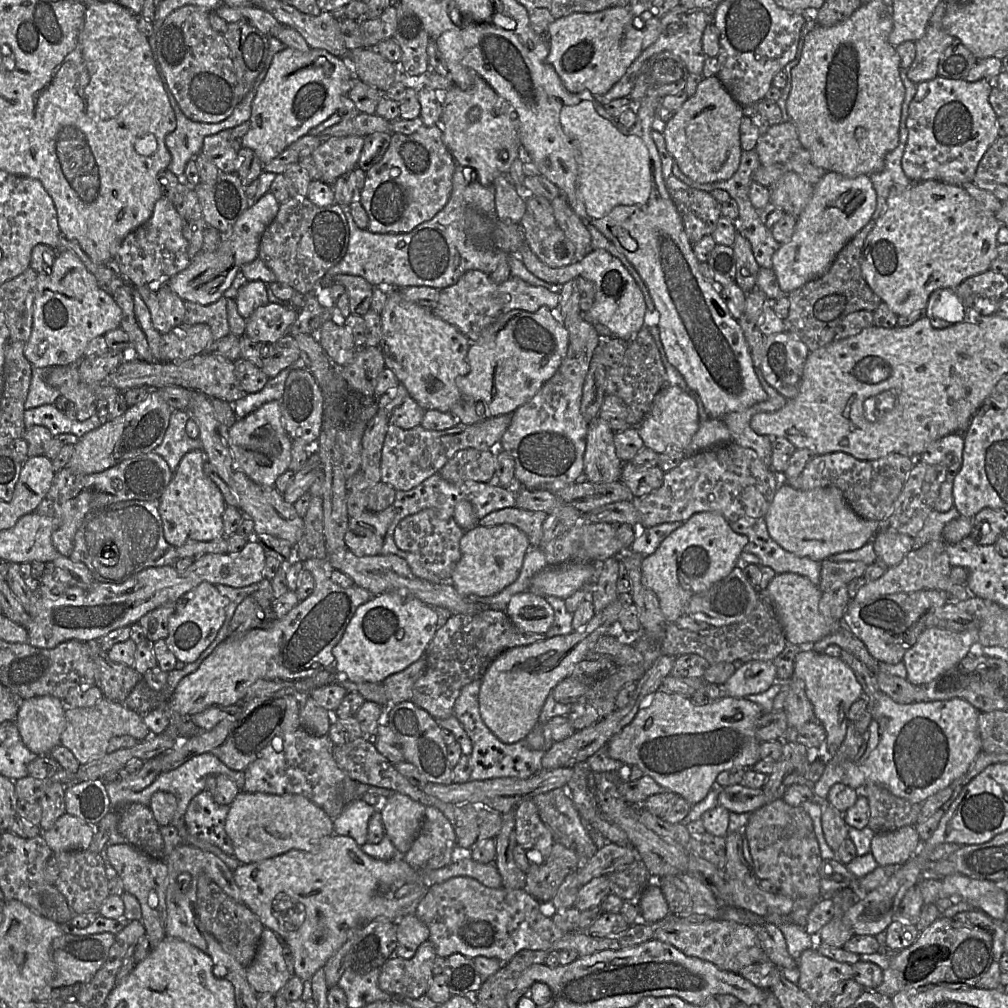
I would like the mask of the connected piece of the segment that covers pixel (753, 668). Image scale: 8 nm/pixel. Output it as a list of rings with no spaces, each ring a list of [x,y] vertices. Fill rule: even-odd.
[[[751,660],[737,668],[722,685],[723,694],[745,698],[768,690],[777,682],[777,668],[773,661]]]

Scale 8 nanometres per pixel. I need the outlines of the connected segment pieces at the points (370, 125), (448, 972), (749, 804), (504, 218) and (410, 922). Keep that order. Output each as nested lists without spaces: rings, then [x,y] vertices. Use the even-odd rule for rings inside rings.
[[[359,113],[350,120],[341,120],[338,124],[322,131],[318,136],[322,142],[335,137],[363,136],[366,137],[376,132],[391,132],[391,122],[372,114]]]
[[[460,953],[446,958],[444,972],[452,996],[473,996],[482,986],[484,979],[478,973],[474,960]]]
[[[743,784],[723,787],[718,796],[718,805],[734,813],[752,813],[765,804],[762,788],[749,788]]]
[[[507,175],[496,177],[493,186],[497,218],[505,224],[519,224],[527,211],[525,199],[518,194]]]
[[[416,914],[402,917],[397,921],[397,946],[393,956],[412,958],[419,946],[429,940],[429,936],[429,928]]]

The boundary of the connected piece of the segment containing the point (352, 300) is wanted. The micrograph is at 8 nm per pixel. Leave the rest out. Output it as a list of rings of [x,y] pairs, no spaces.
[[[339,274],[333,277],[331,284],[341,284],[345,288],[352,315],[364,316],[370,309],[373,286],[361,276]]]

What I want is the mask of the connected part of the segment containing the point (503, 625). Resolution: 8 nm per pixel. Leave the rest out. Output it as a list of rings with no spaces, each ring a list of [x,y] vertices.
[[[484,609],[476,614],[453,614],[447,622],[437,630],[425,651],[426,669],[413,686],[411,701],[429,713],[435,720],[446,719],[453,715],[455,701],[461,689],[474,680],[482,679],[491,662],[502,652],[527,646],[545,640],[545,634],[527,633],[518,629],[506,611]]]

